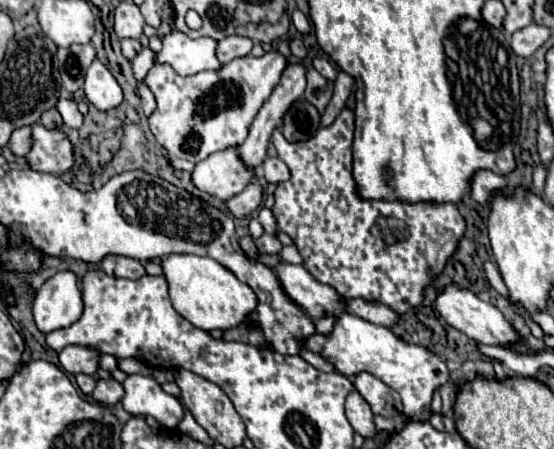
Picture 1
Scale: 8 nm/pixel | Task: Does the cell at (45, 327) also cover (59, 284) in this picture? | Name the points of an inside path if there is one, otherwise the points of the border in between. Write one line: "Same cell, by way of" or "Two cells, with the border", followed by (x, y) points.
Same cell, by way of (47, 325)

